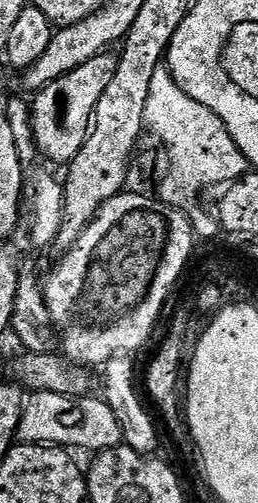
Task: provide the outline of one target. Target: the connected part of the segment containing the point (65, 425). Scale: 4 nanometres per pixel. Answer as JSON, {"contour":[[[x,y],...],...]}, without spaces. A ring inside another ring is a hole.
{"contour":[[[35,390],[26,397],[16,439],[22,444],[54,444],[68,450],[88,448],[98,454],[107,448],[117,448],[124,443],[121,423],[107,404],[95,394],[66,396],[56,392]]]}

